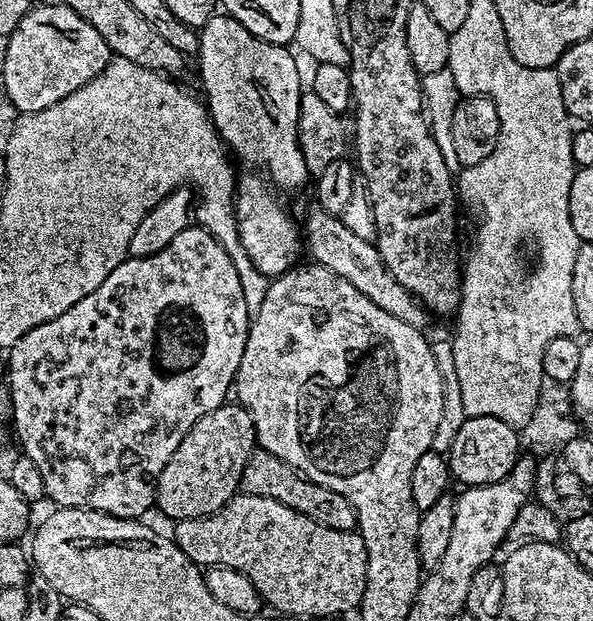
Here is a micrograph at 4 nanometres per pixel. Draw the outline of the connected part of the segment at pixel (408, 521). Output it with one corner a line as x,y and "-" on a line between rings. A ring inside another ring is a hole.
317,264
309,265
279,273
267,285
264,304
252,315
250,335
233,389
236,394
238,390
237,401
252,416
261,449
272,452
308,480
340,492
352,504
358,517
356,530
368,552
364,588
388,588
390,576
398,576
398,572
424,572
418,559
420,511
412,504
412,468
431,449
432,436
444,413
440,368
436,368
435,355
428,356
428,366
418,360
414,380
412,376
404,380
408,386
404,388
406,394
402,394
398,358
410,358
414,340
420,354
434,354
427,335
372,304
344,276
336,276
336,272
-
402,402
406,402
406,414
410,414
406,420
402,418

